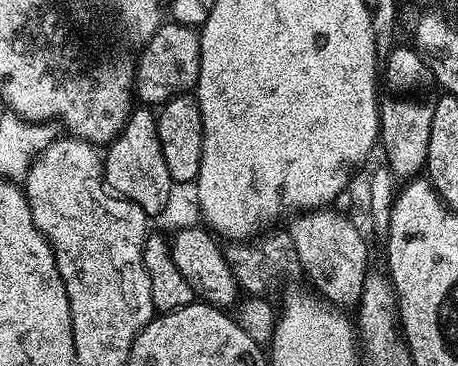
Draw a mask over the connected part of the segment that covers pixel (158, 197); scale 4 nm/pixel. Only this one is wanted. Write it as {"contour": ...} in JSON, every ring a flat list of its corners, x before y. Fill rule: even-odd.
{"contour":[[133,107,123,130,117,134,111,144,107,145,102,156,104,183,117,196,125,196,138,206,142,206,152,218,161,215,173,183,170,170,166,170,166,158,162,156,162,142,159,138,156,117,157,113,151,107]]}

